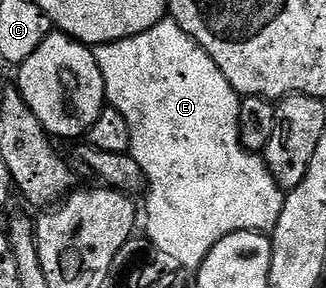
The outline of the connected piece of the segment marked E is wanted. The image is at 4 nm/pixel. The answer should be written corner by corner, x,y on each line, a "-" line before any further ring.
163,19
157,21
151,29
144,31
140,35
129,37
123,41
113,41
107,45
97,46
94,49
94,58
100,67
100,75
104,79
109,108
120,111
120,115
124,115
124,123
128,123
129,154
140,167
148,189
150,185
150,198
146,201
146,233
150,236
147,237
149,244
155,245
164,255
172,255
172,259
176,263
183,265
187,270
194,271
201,266
202,260
210,254
212,247
220,239
245,229
255,231
273,230
274,224
280,219
284,191
278,186
276,179
272,179
265,160
259,154
249,153
240,143
240,107
242,106
240,95
230,86
228,79
224,79
220,67
216,67
216,63
212,63
210,56
174,20

